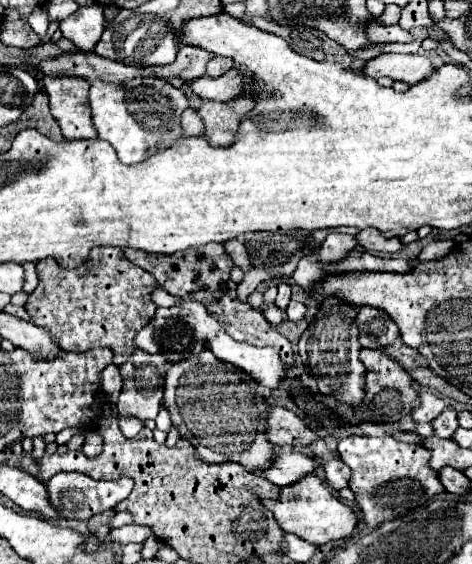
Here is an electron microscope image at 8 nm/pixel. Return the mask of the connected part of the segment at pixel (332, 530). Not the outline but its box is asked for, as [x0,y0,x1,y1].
[261,474,357,546]

